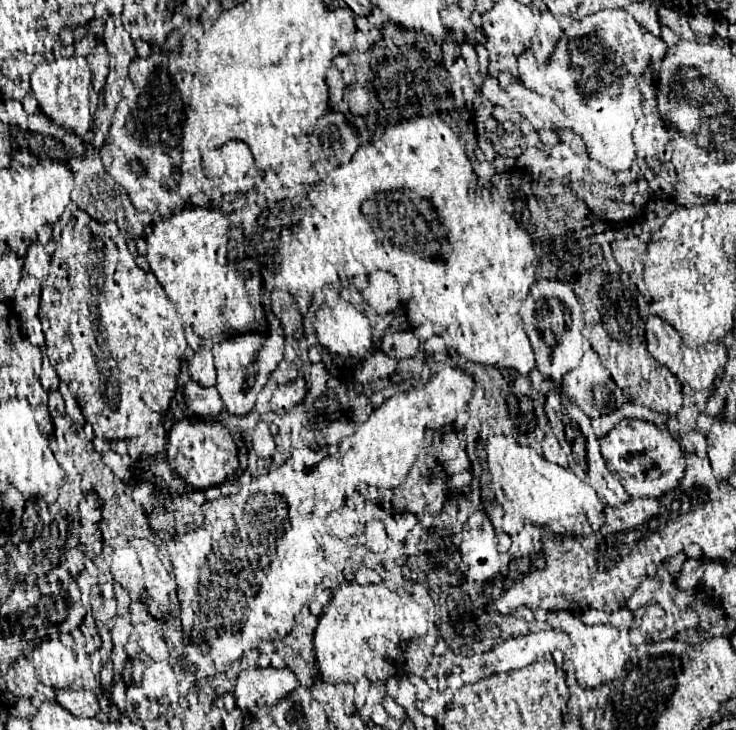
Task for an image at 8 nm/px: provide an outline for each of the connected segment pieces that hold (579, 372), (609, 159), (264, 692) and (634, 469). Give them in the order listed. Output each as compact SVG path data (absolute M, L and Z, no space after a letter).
M592 349L584 353L580 365L572 369L564 377L562 385L564 393L584 409L584 413L592 419L598 415L614 413L616 405L616 385L600 363L598 353Z
M608 7L584 17L574 17L570 29L564 31L560 41L556 41L546 63L538 63L530 51L524 51L518 57L518 77L524 87L536 91L538 95L550 97L564 111L564 115L570 119L572 129L584 141L590 159L594 159L596 163L600 163L610 171L622 171L630 169L634 161L634 147L630 133L632 121L642 109L642 99L636 89L636 75L646 69L646 63L650 59L652 61L658 59L654 43L656 37L648 33L626 9Z
M256 667L242 671L234 683L234 699L240 709L250 709L254 705L274 705L284 699L300 683L290 669L276 667Z
M622 419L616 427L608 431L608 435L600 439L600 447L604 461L620 479L634 479L632 483L636 487L636 495L662 493L680 479L686 467L678 441L674 441L668 431L660 431L640 419Z

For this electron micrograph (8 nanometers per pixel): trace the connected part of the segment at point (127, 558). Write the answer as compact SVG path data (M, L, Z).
M114 547L112 549L112 563L110 563L110 575L114 581L124 587L132 601L136 601L144 587L144 573L136 557L134 547Z

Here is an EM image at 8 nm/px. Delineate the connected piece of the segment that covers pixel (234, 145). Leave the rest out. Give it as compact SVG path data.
M230 141L230 143L222 145L220 155L226 163L226 173L230 179L240 179L240 177L248 175L250 169L254 169L254 161L252 161L250 151L238 141Z

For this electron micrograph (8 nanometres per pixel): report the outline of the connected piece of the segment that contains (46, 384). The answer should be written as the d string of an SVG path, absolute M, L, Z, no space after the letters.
M46 355L42 357L42 371L40 371L40 379L42 379L42 387L44 387L46 391L50 391L50 389L56 389L56 387L58 387L58 375L56 375L56 371L52 369L52 365L50 365L50 361L48 361L48 357L46 357Z

